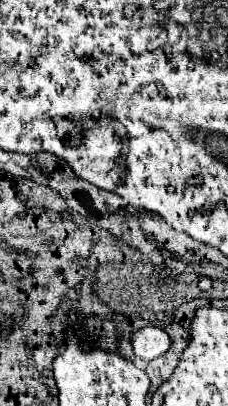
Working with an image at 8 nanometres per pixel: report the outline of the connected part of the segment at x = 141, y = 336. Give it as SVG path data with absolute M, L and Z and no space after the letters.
M145 326L131 332L131 346L135 356L155 358L171 348L171 338L161 326Z

